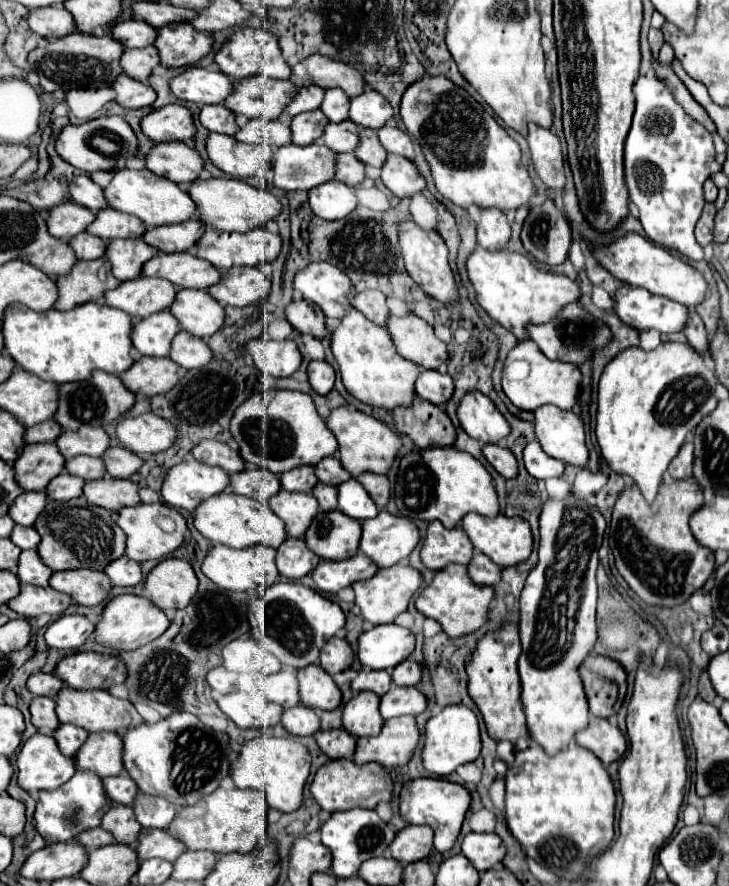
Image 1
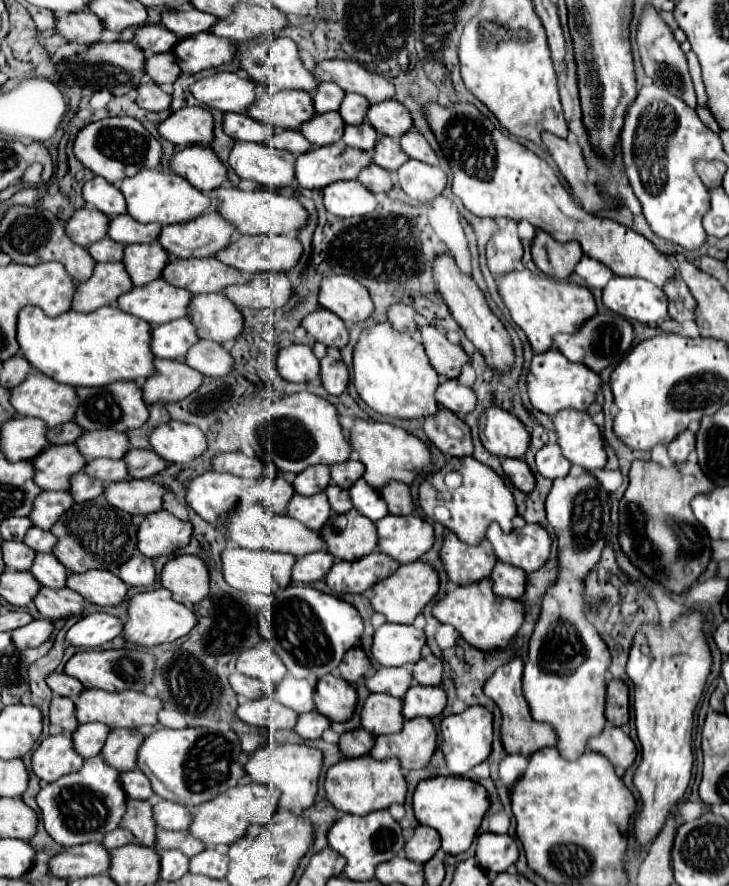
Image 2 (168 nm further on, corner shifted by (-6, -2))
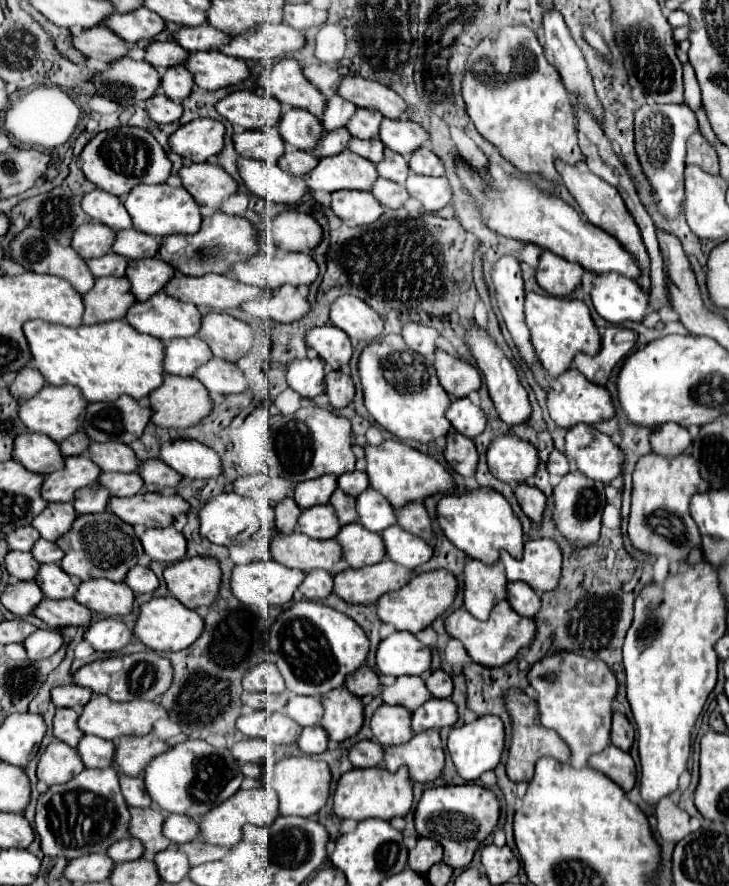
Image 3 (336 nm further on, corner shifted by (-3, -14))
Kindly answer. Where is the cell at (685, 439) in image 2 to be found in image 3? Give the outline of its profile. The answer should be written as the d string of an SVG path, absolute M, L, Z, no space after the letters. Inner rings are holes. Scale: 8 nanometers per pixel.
M662 424L662 428L656 428L652 432L650 444L656 454L678 456L688 450L688 446L692 444L692 436L688 434L686 428L678 424Z

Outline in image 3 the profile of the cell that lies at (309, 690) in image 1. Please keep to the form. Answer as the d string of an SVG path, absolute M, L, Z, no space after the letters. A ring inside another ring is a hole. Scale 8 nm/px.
M336 688L322 696L324 718L322 726L334 742L342 742L360 732L364 724L364 704L358 696L346 692L346 688Z

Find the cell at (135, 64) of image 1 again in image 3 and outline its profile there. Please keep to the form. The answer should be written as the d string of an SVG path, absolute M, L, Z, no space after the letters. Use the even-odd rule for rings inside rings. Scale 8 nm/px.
M172 66L162 76L164 94L178 104L190 96L192 86L194 86L194 76L184 66Z

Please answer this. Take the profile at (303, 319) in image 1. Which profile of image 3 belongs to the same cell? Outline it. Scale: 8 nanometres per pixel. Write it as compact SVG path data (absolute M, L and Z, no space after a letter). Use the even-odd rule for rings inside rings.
M326 324L322 328L312 328L306 334L306 344L318 352L322 360L326 360L334 370L346 366L352 358L350 338L336 326Z

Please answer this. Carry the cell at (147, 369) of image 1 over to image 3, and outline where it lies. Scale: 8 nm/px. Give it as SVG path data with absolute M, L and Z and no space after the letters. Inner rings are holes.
M166 374L162 386L156 388L148 398L150 398L150 406L154 408L152 422L156 426L160 426L160 428L166 428L166 430L192 428L198 422L202 422L212 412L212 408L214 408L212 400L208 396L208 390L206 390L206 386L200 380L172 376L172 374Z

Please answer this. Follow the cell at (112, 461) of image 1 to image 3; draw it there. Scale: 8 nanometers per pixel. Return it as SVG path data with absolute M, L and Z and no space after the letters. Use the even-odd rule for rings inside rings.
M160 458L146 460L140 464L140 476L144 480L144 492L162 492L164 488L176 488L182 480L174 468L164 464Z

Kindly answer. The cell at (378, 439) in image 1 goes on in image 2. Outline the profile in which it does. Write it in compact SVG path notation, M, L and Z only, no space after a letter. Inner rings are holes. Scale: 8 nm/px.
M355 418L355 424L351 428L349 444L357 458L365 464L365 482L373 488L381 488L381 484L387 484L389 480L411 484L413 478L421 472L423 466L431 462L429 448L413 434L409 434L403 428L397 428L393 424L385 422L373 422L373 420L361 420Z

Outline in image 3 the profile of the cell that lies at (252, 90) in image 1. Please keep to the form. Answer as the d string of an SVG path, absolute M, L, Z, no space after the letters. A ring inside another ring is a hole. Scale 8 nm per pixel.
M288 108L282 114L278 130L288 146L306 152L312 152L318 146L318 140L324 136L322 122L308 110L300 108Z

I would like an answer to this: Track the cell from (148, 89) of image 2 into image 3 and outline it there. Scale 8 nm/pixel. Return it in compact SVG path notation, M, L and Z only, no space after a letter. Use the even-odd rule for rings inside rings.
M156 92L152 98L146 100L146 110L150 114L150 118L158 124L170 124L180 120L182 116L182 104L172 102L164 92Z

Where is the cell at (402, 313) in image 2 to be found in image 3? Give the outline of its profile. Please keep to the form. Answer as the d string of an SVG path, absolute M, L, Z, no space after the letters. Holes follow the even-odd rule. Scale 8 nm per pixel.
M410 322L402 328L402 336L404 336L404 342L408 344L408 348L412 348L414 352L420 352L422 356L432 356L436 352L438 332L434 328Z

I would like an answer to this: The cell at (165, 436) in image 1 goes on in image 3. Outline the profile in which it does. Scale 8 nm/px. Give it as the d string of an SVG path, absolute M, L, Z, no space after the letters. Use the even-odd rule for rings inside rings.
M174 440L164 442L160 460L170 464L176 472L186 478L214 478L222 474L222 460L218 452L202 446L196 440Z

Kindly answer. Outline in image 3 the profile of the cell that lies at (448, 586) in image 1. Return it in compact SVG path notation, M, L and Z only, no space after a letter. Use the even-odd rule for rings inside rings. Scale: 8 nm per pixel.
M506 600L494 606L494 610L486 622L480 622L478 618L474 618L470 612L466 612L466 608L454 610L446 618L446 630L452 638L458 638L464 644L464 648L468 650L468 656L474 662L478 662L480 666L486 666L486 668L500 668L500 666L508 664L518 654L520 648L524 648L524 646L528 648L536 638L536 622L532 618L524 618L524 616L516 614Z

